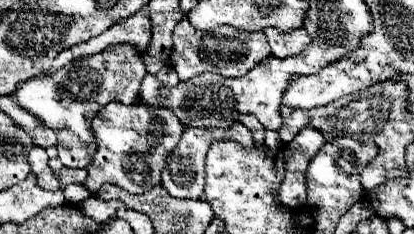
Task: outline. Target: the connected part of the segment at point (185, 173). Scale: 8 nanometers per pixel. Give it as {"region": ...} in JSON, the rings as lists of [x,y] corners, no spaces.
{"region":[[[233,123],[227,129],[195,129],[195,127],[185,127],[183,137],[175,151],[167,157],[167,163],[161,173],[161,185],[165,191],[169,191],[173,197],[185,197],[185,199],[199,199],[203,195],[205,187],[205,155],[209,151],[209,145],[221,139],[233,139],[233,141],[253,141],[251,131],[243,123]]]}

